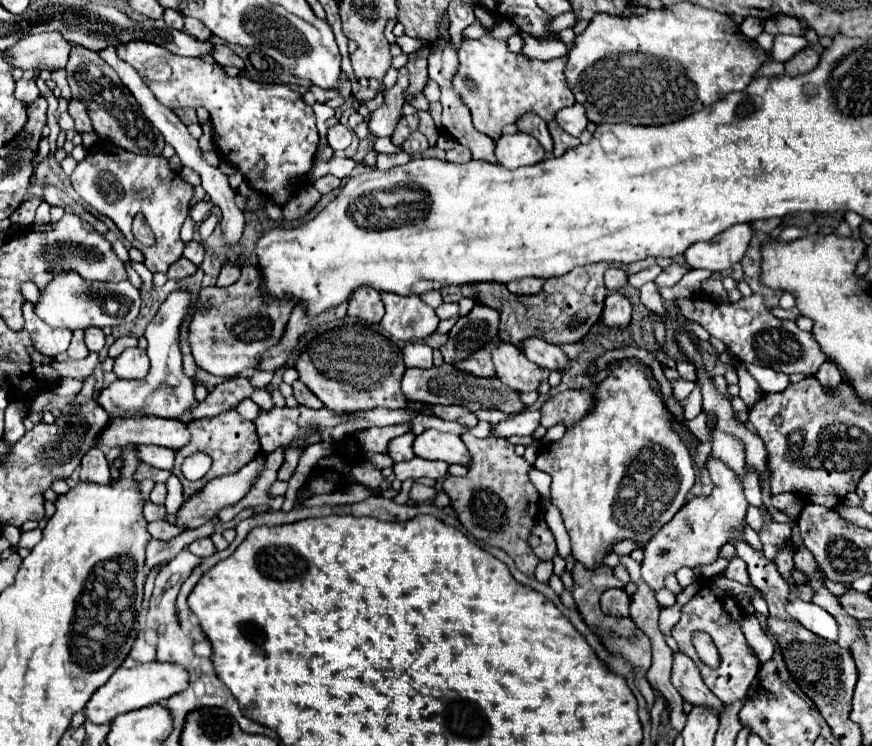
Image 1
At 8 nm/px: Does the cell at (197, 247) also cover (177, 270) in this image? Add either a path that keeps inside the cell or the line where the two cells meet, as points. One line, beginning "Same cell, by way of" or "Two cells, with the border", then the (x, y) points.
Two cells, with the border (182, 256), (189, 258), (189, 261), (192, 261), (197, 266)

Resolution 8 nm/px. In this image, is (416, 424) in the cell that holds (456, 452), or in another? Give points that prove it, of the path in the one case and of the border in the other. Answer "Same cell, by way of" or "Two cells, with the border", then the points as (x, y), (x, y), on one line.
Two cells, with the border (416, 436), (423, 433), (423, 431), (428, 431), (429, 429), (436, 429), (442, 432), (451, 432), (455, 435), (461, 436)

